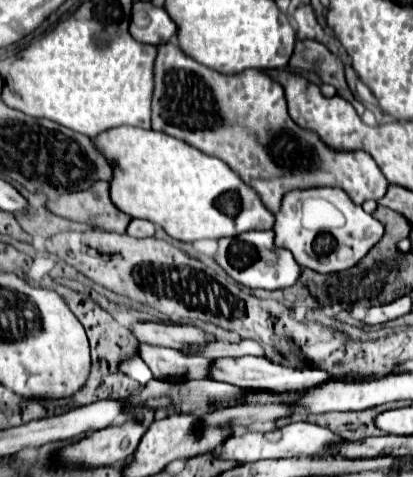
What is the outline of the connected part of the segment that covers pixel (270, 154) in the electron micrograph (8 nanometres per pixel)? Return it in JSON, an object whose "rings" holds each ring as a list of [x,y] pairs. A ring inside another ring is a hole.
{"rings":[[[174,39],[158,45],[158,55],[154,63],[154,93],[152,93],[152,129],[182,139],[184,143],[204,151],[206,155],[218,157],[232,171],[250,183],[250,187],[260,195],[260,201],[268,207],[268,211],[276,213],[280,209],[280,201],[284,193],[292,189],[308,189],[308,187],[340,187],[348,193],[348,197],[362,205],[368,199],[382,199],[388,181],[378,169],[376,161],[366,151],[354,153],[338,153],[330,151],[312,131],[300,129],[288,115],[286,97],[282,87],[264,75],[262,71],[242,71],[234,75],[222,75],[206,65],[196,63],[192,57],[184,55]]]}

